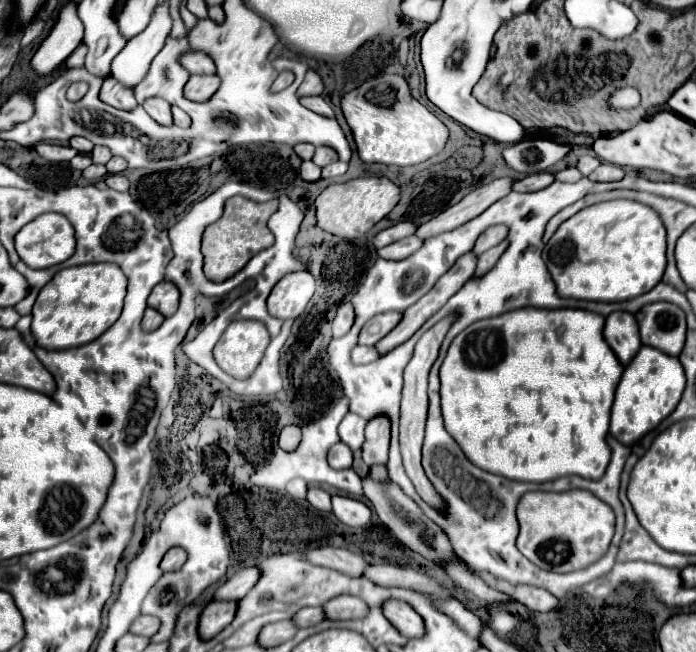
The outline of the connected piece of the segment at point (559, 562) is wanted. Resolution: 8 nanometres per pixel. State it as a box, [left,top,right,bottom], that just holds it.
[517,490,615,572]

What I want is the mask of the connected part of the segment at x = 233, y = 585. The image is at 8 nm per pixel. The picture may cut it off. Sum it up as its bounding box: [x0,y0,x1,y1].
[215,566,261,600]

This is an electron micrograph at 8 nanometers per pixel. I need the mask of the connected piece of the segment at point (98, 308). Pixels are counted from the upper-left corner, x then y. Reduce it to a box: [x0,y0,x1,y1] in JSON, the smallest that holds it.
[33,262,127,350]

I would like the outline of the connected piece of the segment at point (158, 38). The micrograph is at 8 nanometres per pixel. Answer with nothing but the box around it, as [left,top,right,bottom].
[111,6,171,88]

